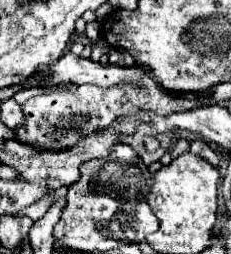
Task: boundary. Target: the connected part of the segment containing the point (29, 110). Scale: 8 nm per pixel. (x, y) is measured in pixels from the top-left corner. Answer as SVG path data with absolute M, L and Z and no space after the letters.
M148 76L140 84L118 84L108 90L90 86L90 84L82 84L74 92L70 92L66 88L58 88L50 94L38 94L22 104L26 122L22 128L16 128L16 138L20 142L34 144L38 148L62 150L62 148L68 148L68 144L70 144L70 132L74 132L78 138L82 138L88 132L94 132L96 128L108 128L118 116L130 116L138 110L154 110L154 112L166 116L166 114L172 114L178 110L196 108L196 106L204 104L208 94L210 92L206 92L206 96L202 96L200 100L178 100L178 98L172 98L170 94L166 94L164 88L154 84L152 78L148 80Z

